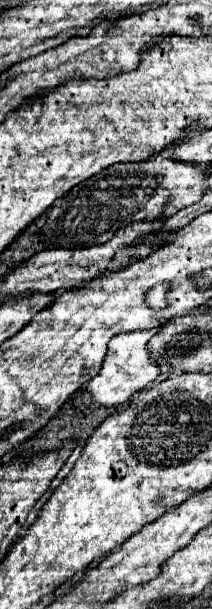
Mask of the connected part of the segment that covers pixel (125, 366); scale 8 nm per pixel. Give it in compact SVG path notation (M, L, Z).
M157 329L119 333L109 341L109 351L101 365L101 371L81 387L83 391L87 391L93 397L93 403L97 403L101 407L119 407L119 405L127 403L133 393L137 393L139 389L145 389L159 375L159 365L155 365L149 359L149 351L147 351L147 341L155 333L157 333Z

